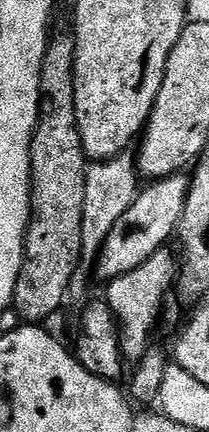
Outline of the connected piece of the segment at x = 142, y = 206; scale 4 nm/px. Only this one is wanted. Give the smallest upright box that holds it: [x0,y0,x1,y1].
[97,173,189,280]

